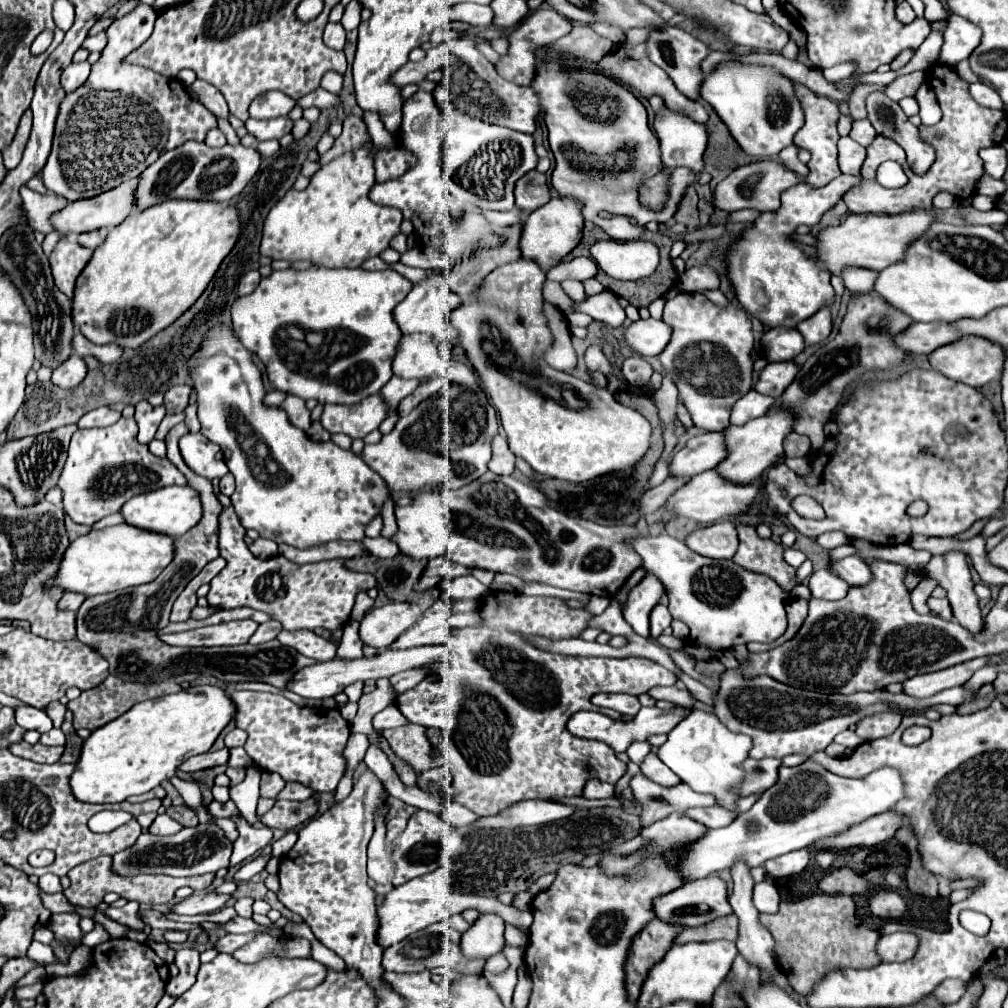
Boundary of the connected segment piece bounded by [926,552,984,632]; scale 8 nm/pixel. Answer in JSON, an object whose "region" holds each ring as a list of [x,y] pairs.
{"region":[[[946,552],[942,556],[932,556],[932,560],[926,564],[926,574],[948,590],[954,618],[970,632],[980,632],[984,620],[978,608],[978,596],[974,592],[966,554]]]}

